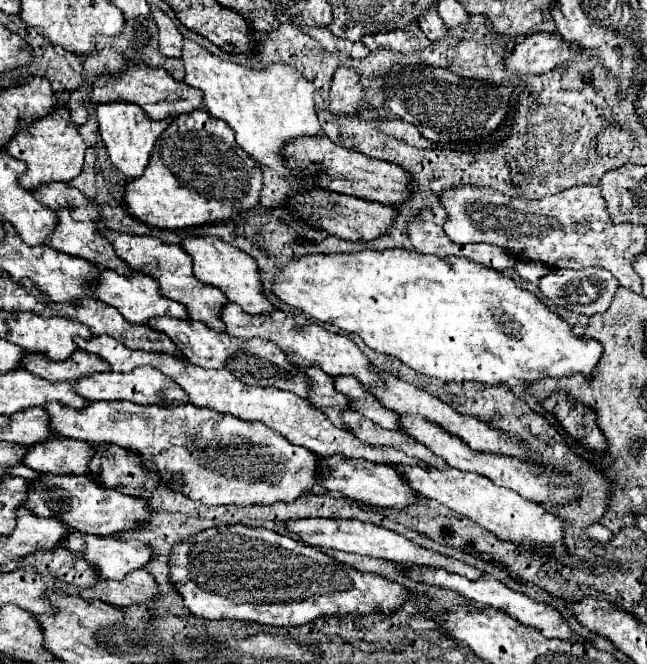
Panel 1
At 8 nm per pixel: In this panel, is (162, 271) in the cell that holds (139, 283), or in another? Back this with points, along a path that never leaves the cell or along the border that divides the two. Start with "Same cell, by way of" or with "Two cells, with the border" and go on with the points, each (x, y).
Two cells, with the border (136, 270), (145, 273), (145, 275), (155, 277), (160, 283), (161, 293), (167, 299), (173, 299), (173, 301), (178, 301), (187, 307), (190, 320)

